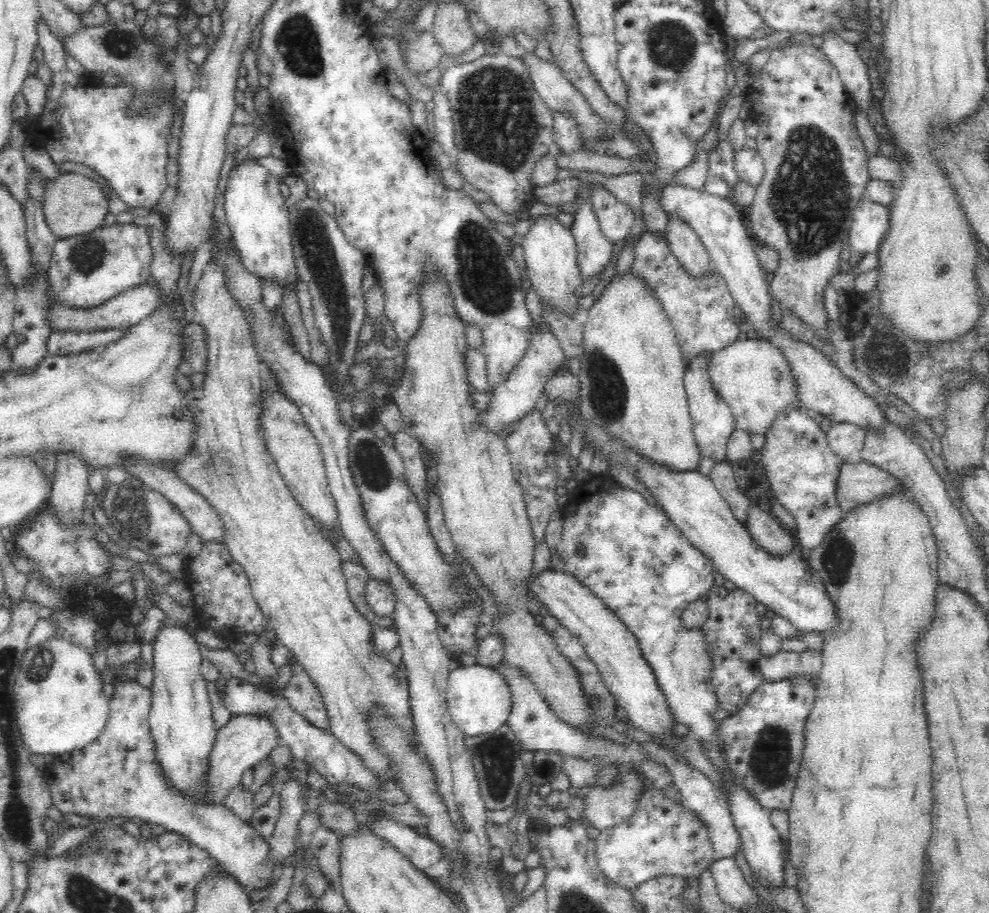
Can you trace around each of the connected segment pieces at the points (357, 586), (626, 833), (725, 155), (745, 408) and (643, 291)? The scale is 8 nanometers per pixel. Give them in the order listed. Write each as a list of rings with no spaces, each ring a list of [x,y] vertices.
[[[346,561],[341,563],[341,569],[347,580],[347,591],[351,596],[351,601],[357,607],[358,613],[362,615],[372,625],[380,627],[392,627],[396,630],[392,617],[378,617],[372,612],[370,606],[366,602],[365,586],[371,577],[368,570],[362,563],[352,563]]]
[[[651,788],[640,797],[635,813],[624,822],[616,826],[604,828],[594,840],[596,845],[596,861],[604,876],[610,881],[624,887],[627,891],[634,891],[636,887],[658,876],[682,876],[699,879],[700,874],[711,866],[715,859],[714,847],[710,840],[708,829],[697,817],[695,812],[684,808],[666,797],[662,791]]]
[[[727,138],[723,141],[716,141],[714,148],[709,152],[709,174],[726,181],[728,185],[726,198],[732,203],[734,202],[734,185],[740,181],[735,170],[734,155],[734,149],[730,147]]]
[[[752,334],[742,336],[725,349],[713,353],[709,362],[710,379],[719,398],[727,403],[736,427],[750,435],[766,436],[784,408],[802,406],[795,389],[794,374],[783,352],[771,342]]]
[[[630,270],[615,272],[604,286],[602,294],[588,308],[588,318],[583,324],[583,353],[579,373],[582,417],[609,430],[610,434],[634,449],[643,460],[654,461],[675,472],[697,470],[702,455],[689,416],[683,384],[685,360],[674,327],[659,300],[651,296],[647,285]]]

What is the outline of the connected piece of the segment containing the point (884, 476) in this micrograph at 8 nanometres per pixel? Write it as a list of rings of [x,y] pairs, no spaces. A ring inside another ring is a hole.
[[[857,458],[842,463],[836,485],[834,486],[837,495],[837,504],[843,514],[858,506],[867,505],[869,502],[888,498],[890,493],[905,492],[906,488],[894,475]]]

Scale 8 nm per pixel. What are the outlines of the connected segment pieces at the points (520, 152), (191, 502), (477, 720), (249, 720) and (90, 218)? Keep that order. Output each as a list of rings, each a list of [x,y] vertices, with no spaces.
[[[501,51],[498,54],[486,54],[472,62],[458,63],[442,73],[435,90],[449,98],[455,128],[455,148],[458,149],[457,170],[468,186],[490,194],[490,202],[502,212],[516,214],[532,209],[532,203],[536,202],[532,174],[538,161],[550,155],[554,121],[553,113],[542,97],[534,93],[533,82],[524,61]]]
[[[132,460],[130,466],[126,466],[128,474],[140,479],[144,485],[152,490],[157,490],[163,494],[174,507],[179,509],[179,512],[184,516],[184,519],[189,522],[193,532],[197,534],[203,542],[219,542],[225,544],[225,529],[226,525],[222,523],[220,516],[216,510],[207,503],[207,500],[202,494],[198,494],[189,484],[174,473],[174,470],[166,468],[166,466],[158,466],[158,464],[146,464],[142,460]]]
[[[459,664],[449,671],[447,680],[447,709],[454,724],[466,737],[494,732],[507,724],[512,708],[512,695],[504,677],[490,667]]]
[[[238,715],[217,730],[213,749],[209,752],[209,768],[205,776],[204,798],[209,804],[223,803],[229,790],[240,785],[240,778],[248,769],[252,769],[266,754],[280,744],[277,727],[268,716]]]
[[[62,173],[58,178],[47,180],[41,207],[48,229],[58,239],[92,232],[103,224],[102,220],[109,212],[108,199],[96,181],[75,173]]]

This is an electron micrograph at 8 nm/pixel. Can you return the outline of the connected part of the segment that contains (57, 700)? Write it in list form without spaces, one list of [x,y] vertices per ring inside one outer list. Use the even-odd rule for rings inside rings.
[[[53,636],[25,650],[15,684],[14,720],[19,726],[23,744],[35,754],[64,754],[90,744],[105,727],[109,715],[109,699],[104,695],[100,672],[94,667],[90,651],[66,638]]]

